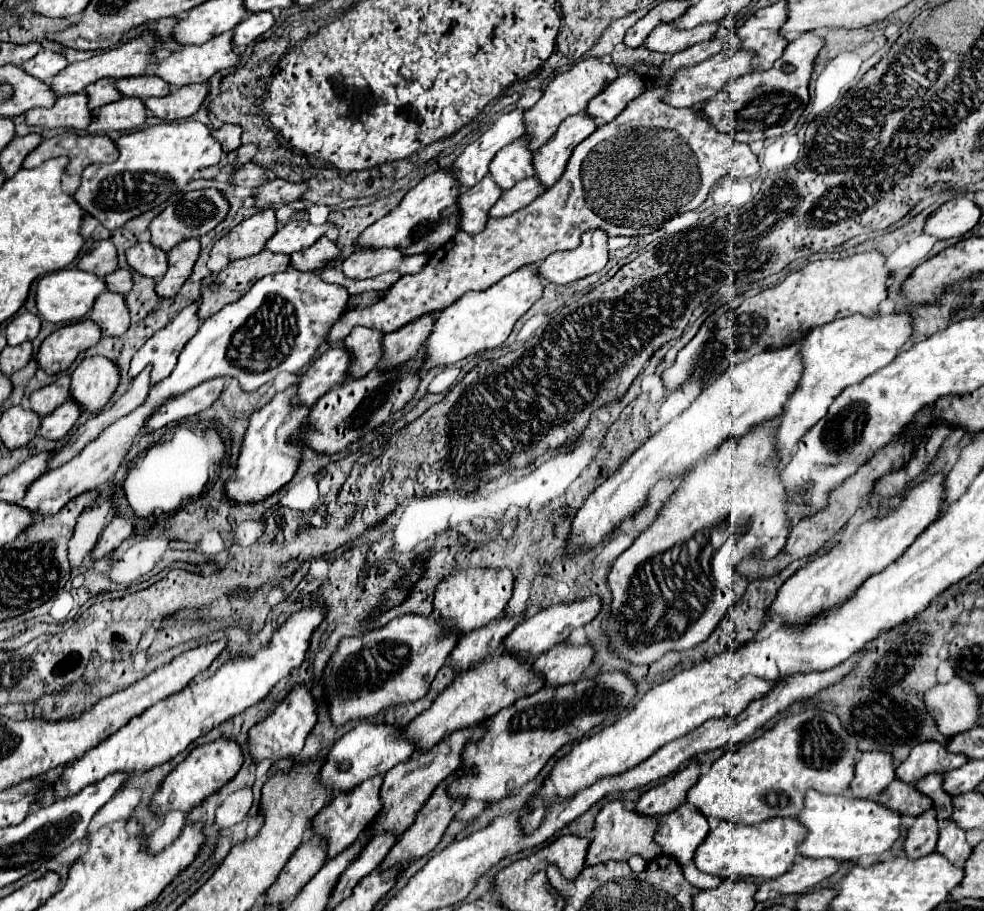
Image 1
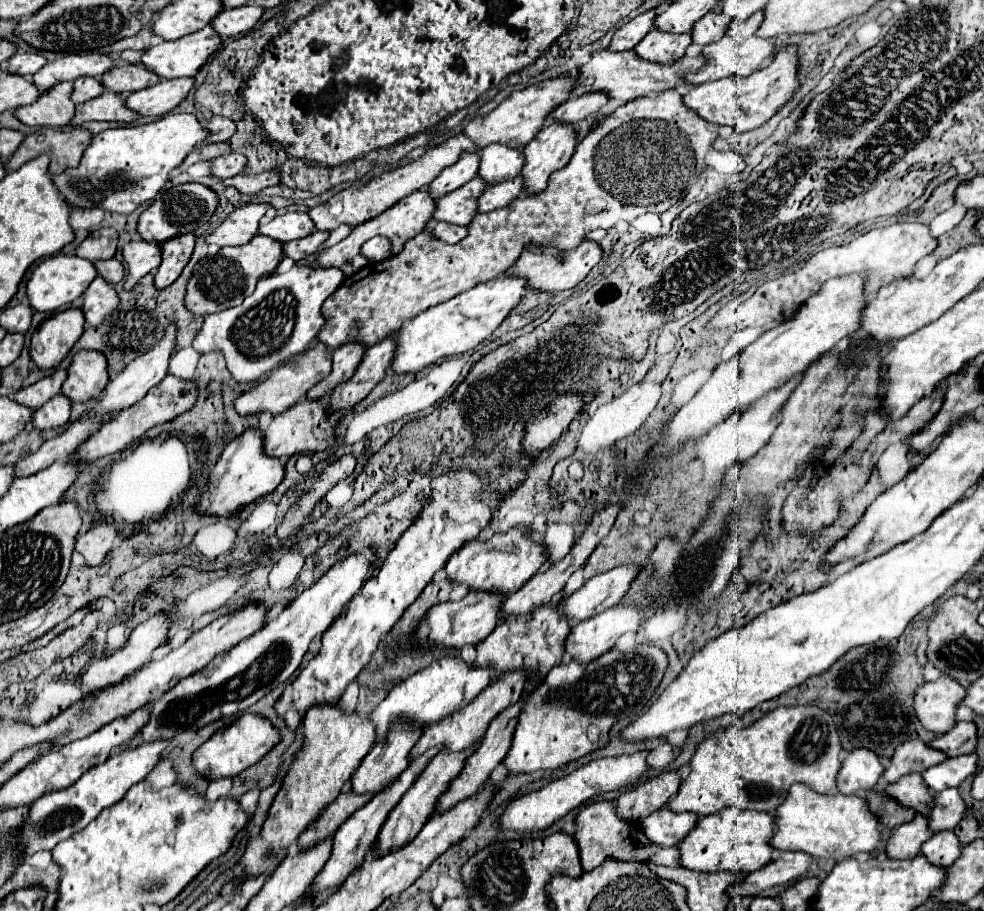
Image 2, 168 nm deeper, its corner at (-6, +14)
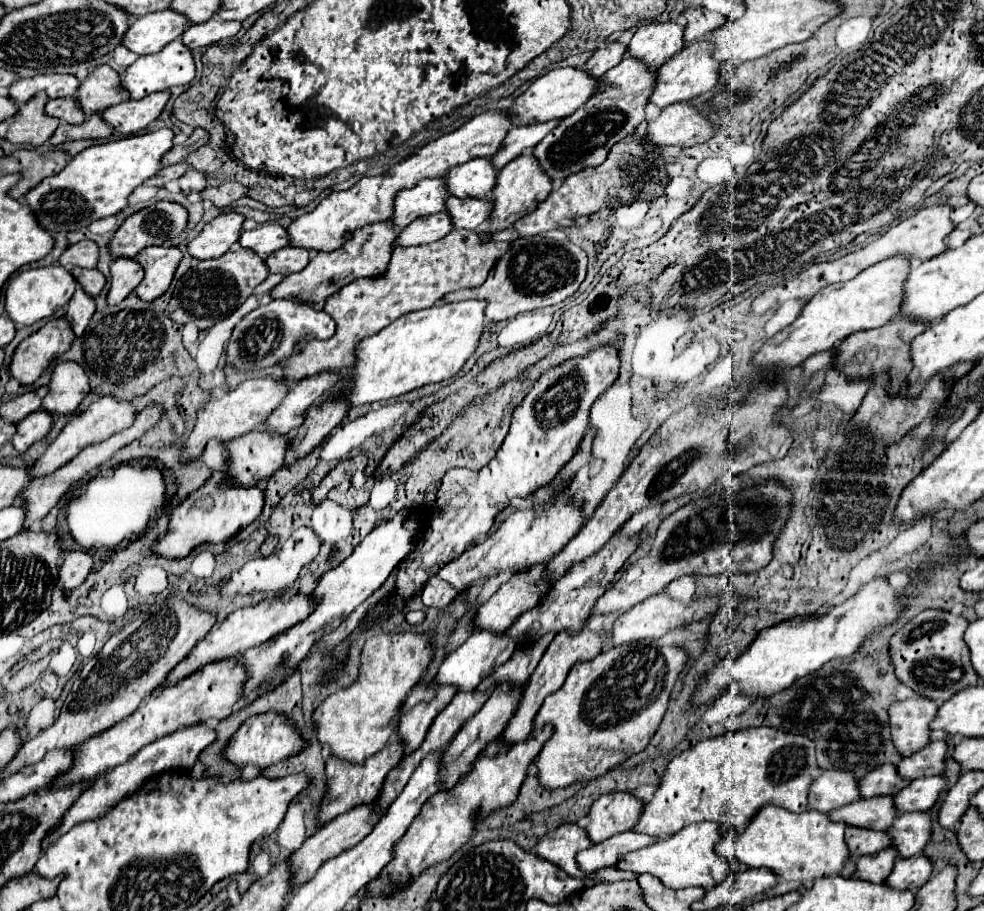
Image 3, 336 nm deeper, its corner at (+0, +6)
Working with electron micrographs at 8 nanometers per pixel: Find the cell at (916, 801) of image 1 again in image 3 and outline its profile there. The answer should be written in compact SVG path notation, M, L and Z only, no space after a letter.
M847 828L845 840L853 856L875 854L891 844L891 836L887 832L873 832L869 828Z

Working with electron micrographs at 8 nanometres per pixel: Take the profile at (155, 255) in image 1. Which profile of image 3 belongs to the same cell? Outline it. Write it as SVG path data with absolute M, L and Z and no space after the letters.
M117 258L111 262L111 288L107 294L109 304L123 302L135 286L143 280L141 264L135 258Z

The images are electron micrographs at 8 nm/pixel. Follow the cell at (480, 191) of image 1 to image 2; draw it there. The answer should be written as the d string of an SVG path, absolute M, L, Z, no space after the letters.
M473 178L471 182L467 182L459 190L443 196L441 200L437 200L433 220L467 226L473 220L473 216L477 214L475 200L479 198L479 192L483 192L485 186L487 184L483 184L483 180Z

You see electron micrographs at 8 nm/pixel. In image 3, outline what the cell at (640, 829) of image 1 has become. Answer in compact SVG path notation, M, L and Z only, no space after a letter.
M561 824L555 832L547 834L543 840L539 840L539 844L533 848L533 852L545 860L557 864L569 876L589 880L591 874L581 872L581 868L577 868L575 856L579 850L585 850L593 844L595 842L589 840L589 834L585 832L585 828L581 828L577 824Z

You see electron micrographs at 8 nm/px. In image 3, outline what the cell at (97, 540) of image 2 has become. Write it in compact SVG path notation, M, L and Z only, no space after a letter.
M71 550L61 562L59 578L65 590L75 590L79 584L85 582L87 574L93 566L93 552L91 550Z

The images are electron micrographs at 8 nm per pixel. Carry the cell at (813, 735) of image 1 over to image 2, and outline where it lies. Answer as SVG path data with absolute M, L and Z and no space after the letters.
M815 706L775 708L747 728L731 726L731 728L709 734L697 746L689 762L689 774L681 780L679 792L673 800L667 802L667 808L675 814L695 812L697 816L715 814L729 806L773 814L775 808L783 804L783 796L787 796L787 788L793 782L803 782L817 794L835 792L835 776L839 772L839 764L841 764L839 734L833 724L833 718L827 712L821 712L821 708L815 708Z

